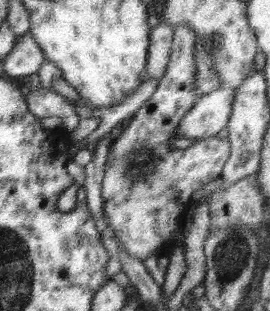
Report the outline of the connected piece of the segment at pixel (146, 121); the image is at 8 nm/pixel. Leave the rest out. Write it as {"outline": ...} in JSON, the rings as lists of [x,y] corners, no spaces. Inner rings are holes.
{"outline":[[[180,25],[174,28],[172,51],[169,65],[163,77],[159,80],[155,92],[149,100],[134,113],[131,122],[121,135],[113,140],[108,160],[104,168],[104,178],[101,188],[101,199],[106,215],[106,223],[116,233],[116,238],[122,243],[125,251],[133,257],[143,261],[147,255],[155,253],[163,245],[170,245],[170,251],[175,245],[173,232],[181,221],[181,213],[193,201],[193,193],[201,189],[209,181],[220,177],[220,172],[229,159],[231,148],[228,139],[209,138],[197,140],[196,144],[185,149],[172,149],[169,142],[175,138],[176,127],[180,119],[193,107],[199,99],[194,81],[196,80],[197,66],[195,66],[196,33],[189,27]]]}

